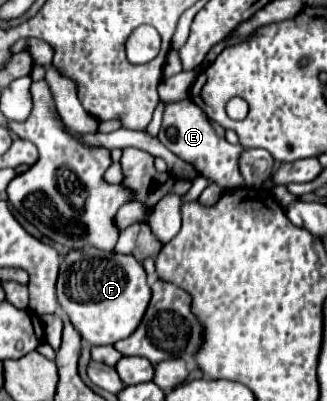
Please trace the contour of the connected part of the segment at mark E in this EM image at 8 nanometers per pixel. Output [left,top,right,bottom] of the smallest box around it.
[158,99,242,191]

